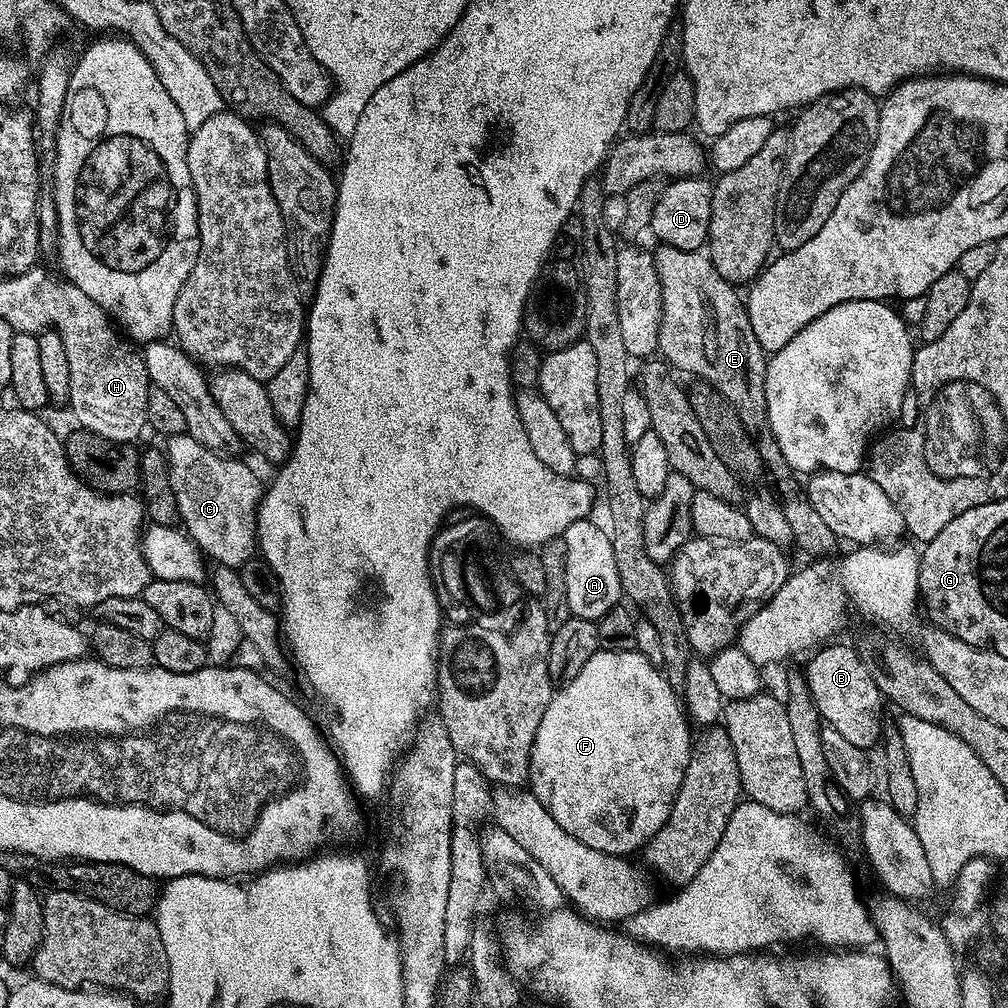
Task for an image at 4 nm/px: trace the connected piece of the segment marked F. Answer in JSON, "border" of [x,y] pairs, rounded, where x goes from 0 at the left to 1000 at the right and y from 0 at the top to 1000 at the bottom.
{"border":[[[596,645],[589,648],[585,657],[581,657],[581,661],[577,661],[575,668],[557,683],[560,684],[557,687],[555,684],[549,689],[546,700],[542,700],[542,708],[538,708],[538,716],[534,719],[534,728],[530,728],[523,781],[532,789],[534,796],[538,796],[538,800],[542,800],[542,804],[548,809],[550,815],[554,815],[554,819],[558,819],[558,823],[562,823],[562,827],[573,831],[573,835],[581,835],[581,839],[606,849],[622,850],[627,847],[623,845],[634,846],[643,833],[649,831],[649,827],[653,827],[653,823],[657,823],[661,812],[665,812],[665,804],[669,800],[673,780],[677,776],[683,752],[687,748],[688,726],[687,730],[686,724],[683,723],[685,714],[681,709],[680,699],[677,697],[672,684],[665,681],[658,666],[652,660],[645,658],[637,648],[630,645],[625,647]]]}

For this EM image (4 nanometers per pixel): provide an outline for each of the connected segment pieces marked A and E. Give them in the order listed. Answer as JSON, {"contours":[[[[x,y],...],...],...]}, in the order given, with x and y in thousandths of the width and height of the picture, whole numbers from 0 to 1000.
{"contours":[[[[586,515],[569,518],[560,527],[558,533],[562,542],[562,593],[563,606],[576,615],[593,616],[597,609],[616,598],[617,588],[613,562],[609,562],[607,533]]],[[[655,244],[652,247],[649,250],[651,271],[657,288],[657,319],[651,340],[654,352],[668,366],[674,367],[676,365],[677,368],[690,373],[687,375],[691,378],[706,382],[714,390],[714,394],[730,408],[739,429],[746,434],[750,441],[750,448],[754,452],[757,467],[760,472],[762,468],[767,482],[770,483],[768,491],[776,502],[776,510],[780,510],[780,518],[784,518],[786,540],[789,543],[794,543],[802,551],[802,554],[828,553],[831,548],[829,545],[831,533],[827,530],[827,526],[823,526],[823,522],[819,522],[819,517],[813,512],[812,506],[808,506],[808,502],[804,502],[802,489],[795,473],[786,467],[784,458],[780,458],[780,454],[776,454],[776,446],[773,445],[772,438],[764,427],[764,419],[760,411],[759,387],[763,354],[760,352],[758,344],[752,339],[751,333],[748,332],[748,323],[744,323],[742,307],[735,291],[733,294],[730,291],[733,289],[711,272],[705,257],[697,249],[682,250],[662,244]]]]}

